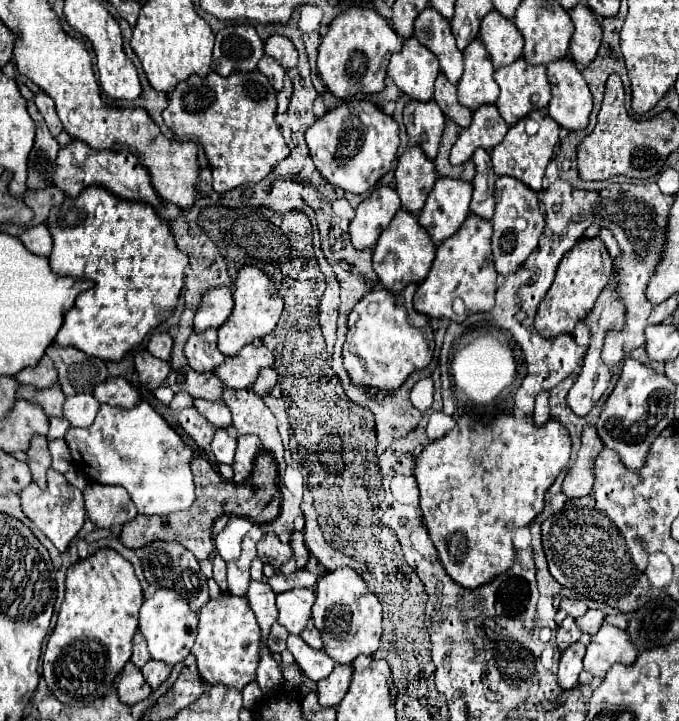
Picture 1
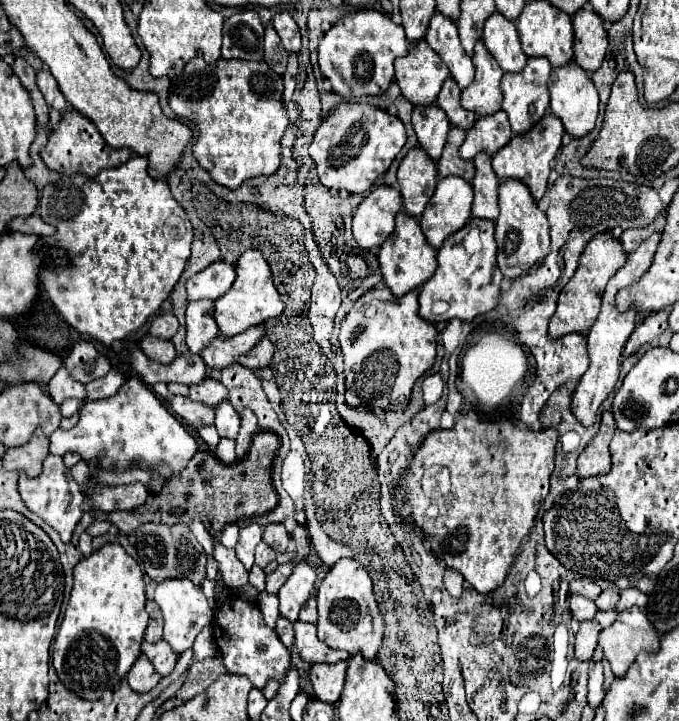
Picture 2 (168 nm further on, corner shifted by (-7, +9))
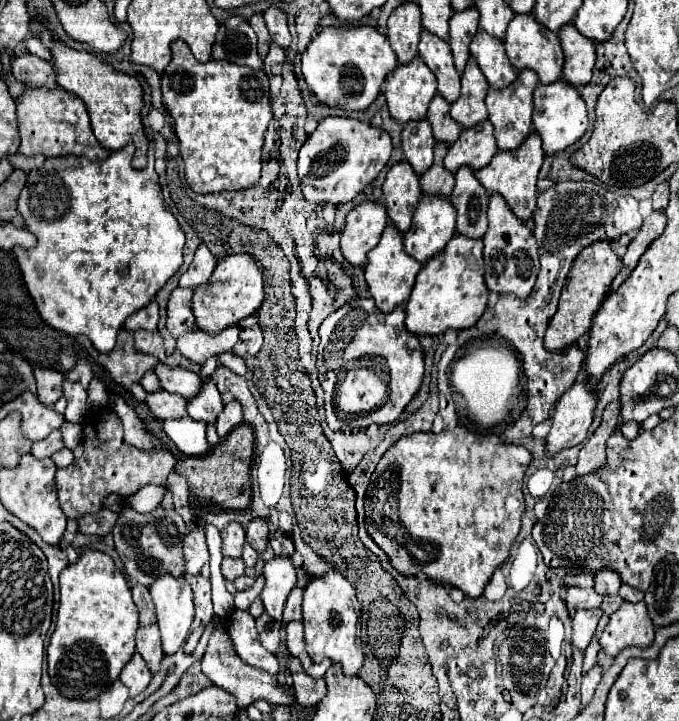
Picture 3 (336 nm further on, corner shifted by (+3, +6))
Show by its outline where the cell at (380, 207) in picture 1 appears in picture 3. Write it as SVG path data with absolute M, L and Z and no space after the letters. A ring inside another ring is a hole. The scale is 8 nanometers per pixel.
M374 202L358 204L346 216L346 226L340 238L342 256L352 266L364 266L366 254L378 244L386 224L388 224L388 214L384 206Z

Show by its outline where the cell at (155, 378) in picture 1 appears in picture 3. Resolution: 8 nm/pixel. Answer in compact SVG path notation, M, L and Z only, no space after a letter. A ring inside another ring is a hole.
M136 330L134 332L136 338L136 348L144 354L150 354L154 358L158 358L160 362L166 360L164 354L164 346L162 346L162 336L158 332L146 332L146 330Z

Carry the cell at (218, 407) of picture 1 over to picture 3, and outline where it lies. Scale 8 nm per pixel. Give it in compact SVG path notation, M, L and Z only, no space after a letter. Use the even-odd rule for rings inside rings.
M158 362L156 368L154 368L160 384L164 390L168 392L176 392L180 396L184 396L186 400L188 398L194 398L198 392L200 392L200 376L196 372L190 372L182 366L168 366L168 364L162 364Z

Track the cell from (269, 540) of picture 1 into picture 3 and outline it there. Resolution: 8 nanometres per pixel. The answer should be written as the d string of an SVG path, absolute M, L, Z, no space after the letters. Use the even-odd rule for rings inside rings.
M254 518L248 526L246 526L246 542L262 552L268 546L268 522L262 518Z

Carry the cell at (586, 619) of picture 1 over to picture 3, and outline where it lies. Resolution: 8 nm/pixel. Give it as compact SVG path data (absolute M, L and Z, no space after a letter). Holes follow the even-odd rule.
M604 566L596 572L596 584L594 584L594 590L600 590L600 594L614 594L618 592L622 580L620 580L620 574L616 572L616 568L612 566Z

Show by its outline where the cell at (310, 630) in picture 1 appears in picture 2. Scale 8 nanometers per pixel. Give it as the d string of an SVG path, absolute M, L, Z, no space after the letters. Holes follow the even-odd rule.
M310 597L306 607L302 607L300 611L300 621L306 621L306 623L318 623L318 611L316 611L316 597Z

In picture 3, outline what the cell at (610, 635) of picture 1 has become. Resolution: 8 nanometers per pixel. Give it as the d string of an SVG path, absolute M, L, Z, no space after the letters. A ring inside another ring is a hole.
M622 602L610 616L606 630L600 636L600 646L610 656L616 656L628 646L646 648L654 640L654 624L644 602Z

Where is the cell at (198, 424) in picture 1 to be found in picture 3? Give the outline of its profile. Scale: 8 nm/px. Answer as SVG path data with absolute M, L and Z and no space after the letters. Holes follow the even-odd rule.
M156 390L152 394L146 396L146 404L150 408L150 412L160 418L160 420L166 420L166 418L180 418L180 416L186 416L186 406L184 406L184 398L178 396L178 394L172 394L172 392L166 392L166 390Z

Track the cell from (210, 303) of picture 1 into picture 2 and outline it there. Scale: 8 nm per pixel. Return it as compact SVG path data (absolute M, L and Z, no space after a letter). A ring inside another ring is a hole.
M218 261L188 279L186 283L188 301L200 299L216 301L232 287L232 283L234 283L234 267L224 261Z

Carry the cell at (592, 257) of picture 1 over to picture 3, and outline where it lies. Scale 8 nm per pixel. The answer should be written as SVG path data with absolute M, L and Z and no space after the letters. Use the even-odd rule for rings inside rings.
M596 242L580 252L580 258L576 258L576 262L572 264L568 282L562 290L558 312L552 316L552 320L548 324L546 338L544 338L546 350L556 352L556 350L568 348L568 346L576 344L578 338L590 330L592 316L596 314L596 310L600 308L600 302L610 292L610 284L612 284L614 276L620 272L620 266L622 266L622 260L614 254L610 242Z

